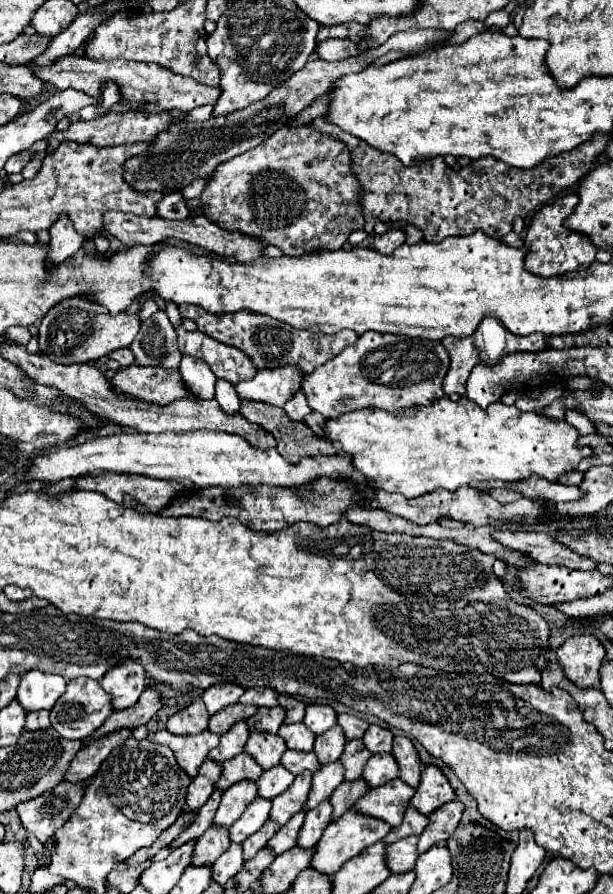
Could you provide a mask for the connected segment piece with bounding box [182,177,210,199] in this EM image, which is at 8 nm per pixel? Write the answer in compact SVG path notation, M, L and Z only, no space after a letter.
M198 177L198 179L194 179L188 187L184 187L184 191L182 191L182 193L184 193L184 199L196 199L196 197L200 197L200 193L204 191L208 179L210 179L210 177Z

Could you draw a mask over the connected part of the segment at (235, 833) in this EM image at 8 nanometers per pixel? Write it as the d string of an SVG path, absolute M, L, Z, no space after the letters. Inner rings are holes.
M256 797L252 801L252 805L248 803L248 807L240 815L240 819L236 819L234 825L230 827L230 841L242 843L246 837L256 833L268 821L270 807L272 807L272 801L264 799L264 797Z

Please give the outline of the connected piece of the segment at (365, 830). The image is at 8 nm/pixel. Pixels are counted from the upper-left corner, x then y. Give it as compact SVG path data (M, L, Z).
M348 809L342 817L338 817L336 821L332 821L324 829L324 833L322 833L322 837L320 837L318 845L316 845L316 855L312 857L310 865L314 869L320 869L320 873L334 875L348 859L352 859L358 853L362 853L368 845L384 839L388 831L390 831L388 823L384 823L384 821L380 821L376 817L370 817L370 815L364 815L364 813L356 811L356 809Z

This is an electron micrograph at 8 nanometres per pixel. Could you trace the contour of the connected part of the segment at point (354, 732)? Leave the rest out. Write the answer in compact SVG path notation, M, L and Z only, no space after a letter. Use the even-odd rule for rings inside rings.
M348 713L338 715L338 725L344 729L344 735L346 735L348 741L362 737L366 733L366 729L368 729L366 721L362 721L362 719L354 717L354 715L348 715Z

